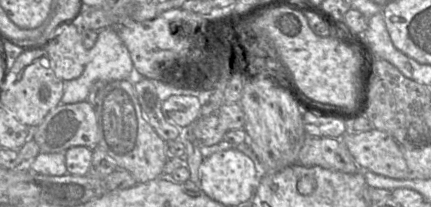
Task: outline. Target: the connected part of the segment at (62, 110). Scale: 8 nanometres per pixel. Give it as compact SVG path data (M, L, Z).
M87 101L74 104L60 104L54 108L42 121L42 123L32 129L32 138L37 142L40 152L65 152L67 149L75 146L85 146L94 150L98 146L98 124L95 109Z

